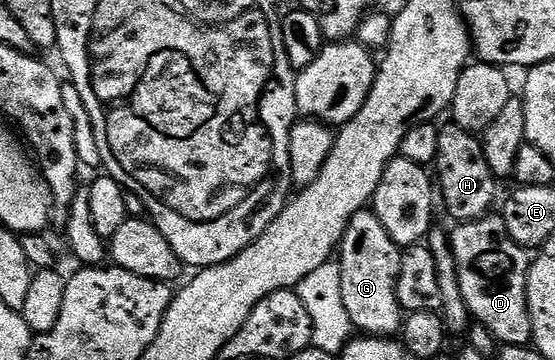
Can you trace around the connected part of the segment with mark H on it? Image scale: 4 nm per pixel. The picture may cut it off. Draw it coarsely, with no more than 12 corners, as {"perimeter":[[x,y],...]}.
{"perimeter":[[438,131],[436,186],[455,223],[491,213],[499,183],[479,135]]}

